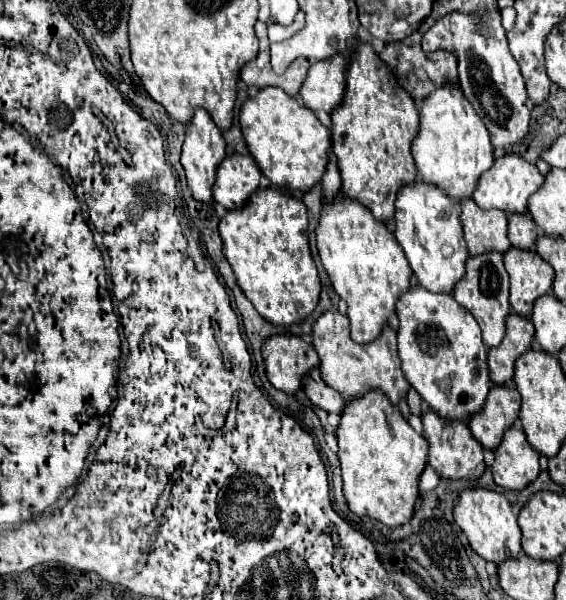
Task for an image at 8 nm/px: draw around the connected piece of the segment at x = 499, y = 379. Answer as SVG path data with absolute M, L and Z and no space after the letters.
M511 313L507 317L507 333L503 343L497 349L489 349L489 373L495 385L507 385L515 375L515 361L531 349L535 327L529 319Z

